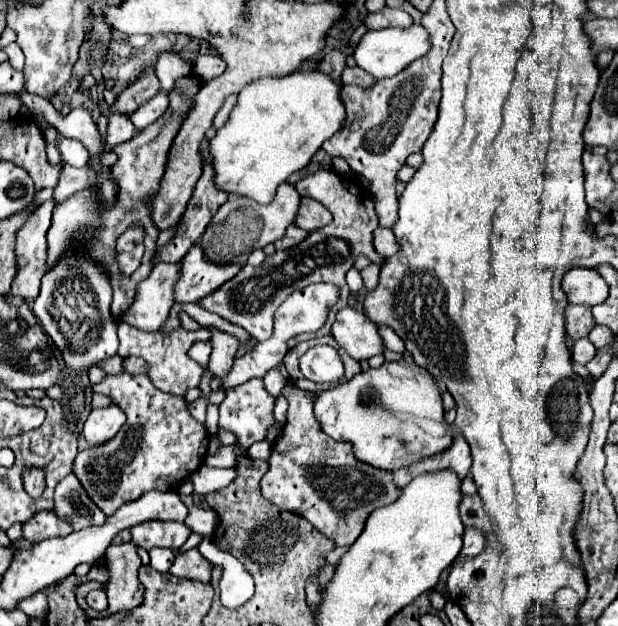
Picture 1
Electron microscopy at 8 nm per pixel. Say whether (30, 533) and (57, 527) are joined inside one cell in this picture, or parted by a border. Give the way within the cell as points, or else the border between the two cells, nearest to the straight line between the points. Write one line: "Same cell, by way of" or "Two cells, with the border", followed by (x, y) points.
Same cell, by way of (43, 533)

